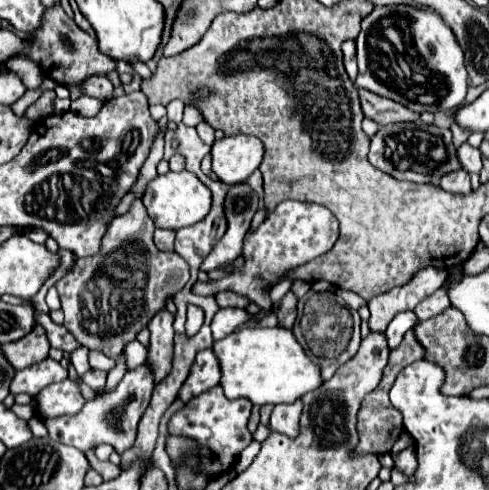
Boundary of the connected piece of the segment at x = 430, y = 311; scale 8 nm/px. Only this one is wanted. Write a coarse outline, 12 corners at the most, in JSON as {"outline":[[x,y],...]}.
{"outline":[[437,290],[415,308],[427,320],[449,308],[445,290]]}

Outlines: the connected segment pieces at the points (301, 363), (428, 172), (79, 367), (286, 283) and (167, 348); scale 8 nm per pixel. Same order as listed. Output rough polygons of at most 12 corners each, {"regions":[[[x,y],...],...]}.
{"regions":[[[293,330],[213,344],[227,398],[291,404],[323,384]],[[381,126],[369,162],[397,180],[437,184],[461,170],[451,130]],[[79,346],[69,354],[81,376],[89,370],[89,348]],[[282,280],[270,291],[272,312],[276,314],[283,296],[294,280]],[[173,314],[151,318],[147,360],[157,382],[173,360]]]}

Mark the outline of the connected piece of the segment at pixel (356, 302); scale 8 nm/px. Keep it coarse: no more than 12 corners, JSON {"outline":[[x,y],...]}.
{"outline":[[335,290],[337,296],[349,304],[349,308],[359,310],[367,304],[359,294],[349,290]]}

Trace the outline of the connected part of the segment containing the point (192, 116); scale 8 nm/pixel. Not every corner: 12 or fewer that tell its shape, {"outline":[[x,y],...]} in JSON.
{"outline":[[185,104],[183,122],[197,126],[203,120],[193,104]]}

